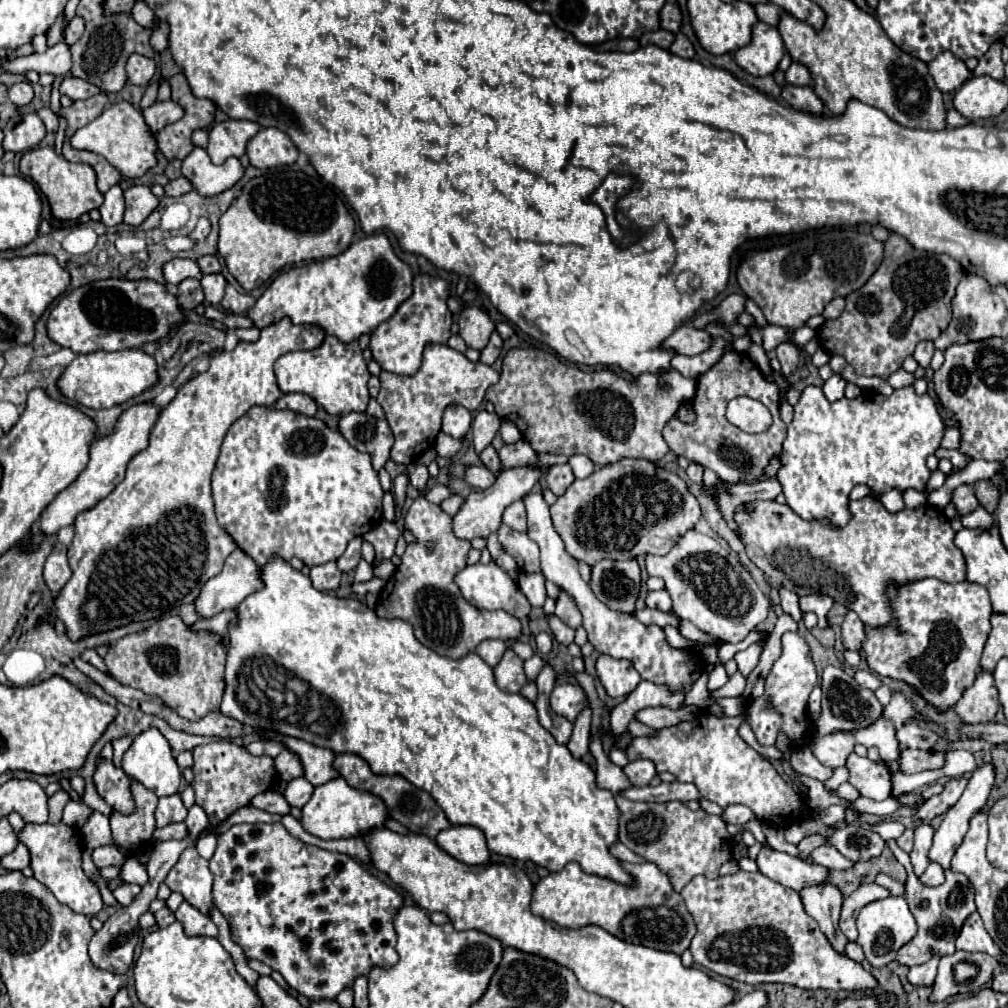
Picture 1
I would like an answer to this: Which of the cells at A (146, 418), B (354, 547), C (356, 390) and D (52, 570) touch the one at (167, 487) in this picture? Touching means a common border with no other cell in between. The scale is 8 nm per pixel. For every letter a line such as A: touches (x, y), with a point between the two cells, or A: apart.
A: touches (125, 469)
B: apart
C: touches (287, 353)
D: touches (70, 569)

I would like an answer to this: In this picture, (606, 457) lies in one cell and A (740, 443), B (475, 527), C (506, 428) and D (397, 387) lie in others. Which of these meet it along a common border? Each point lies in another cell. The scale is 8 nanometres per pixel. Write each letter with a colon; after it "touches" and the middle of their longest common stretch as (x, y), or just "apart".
A: touches (663, 437)
B: touches (554, 454)
C: touches (514, 425)
D: touches (491, 385)

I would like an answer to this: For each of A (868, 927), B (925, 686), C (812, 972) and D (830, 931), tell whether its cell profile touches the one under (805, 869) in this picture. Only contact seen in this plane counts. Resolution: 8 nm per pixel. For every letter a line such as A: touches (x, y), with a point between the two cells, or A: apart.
A: apart
B: apart
C: touches (778, 882)
D: touches (813, 885)

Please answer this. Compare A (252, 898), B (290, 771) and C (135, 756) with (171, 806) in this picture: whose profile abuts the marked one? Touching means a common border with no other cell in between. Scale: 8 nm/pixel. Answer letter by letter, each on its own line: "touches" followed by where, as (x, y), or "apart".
A: apart
B: apart
C: touches (167, 795)

